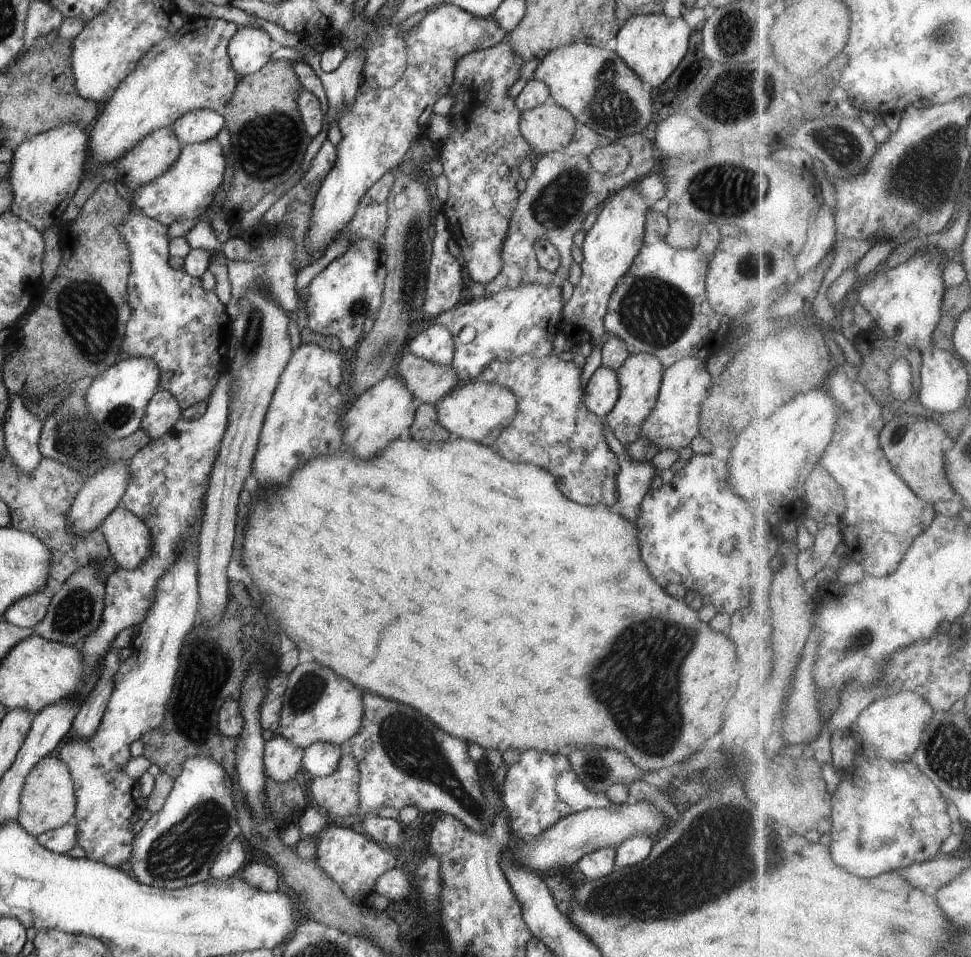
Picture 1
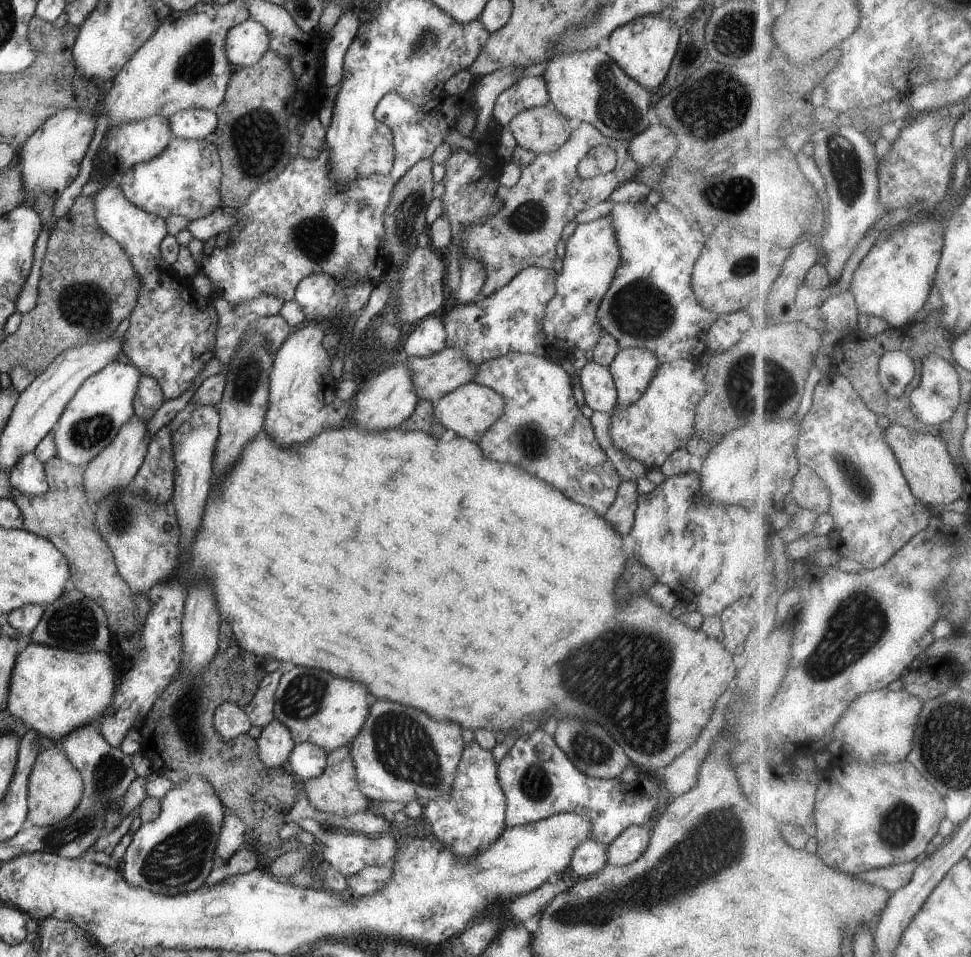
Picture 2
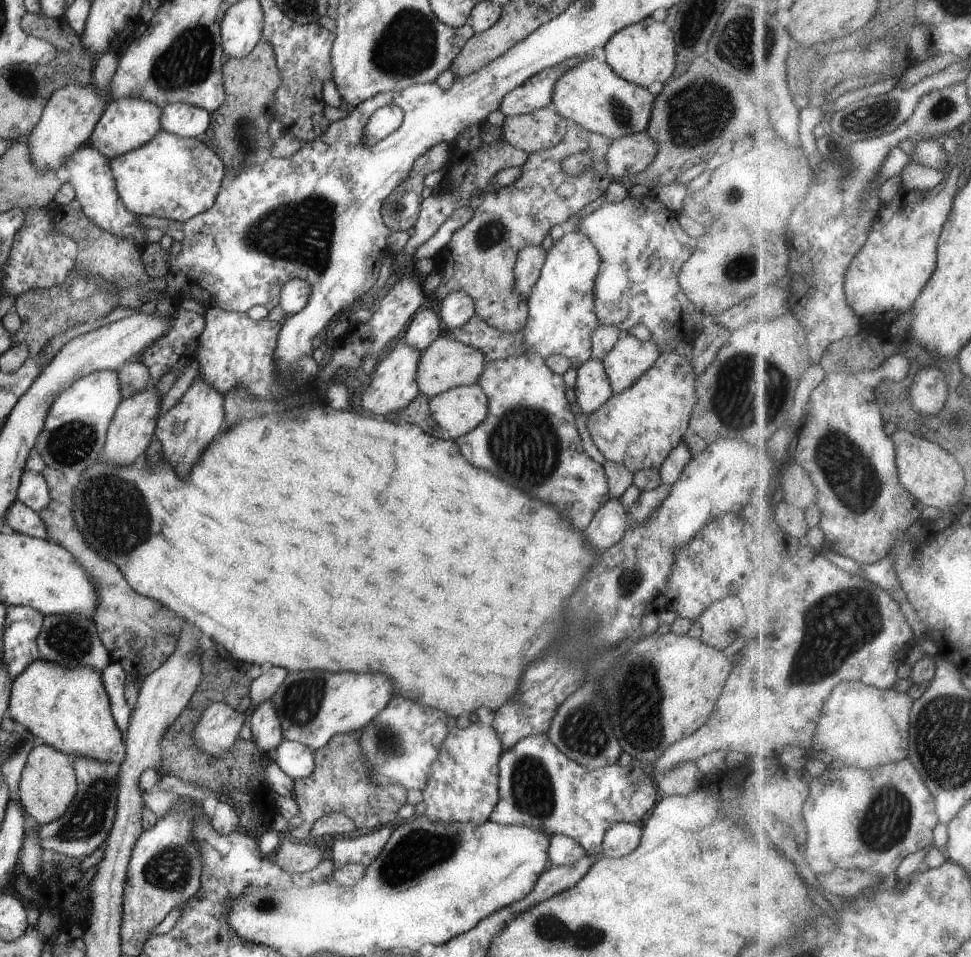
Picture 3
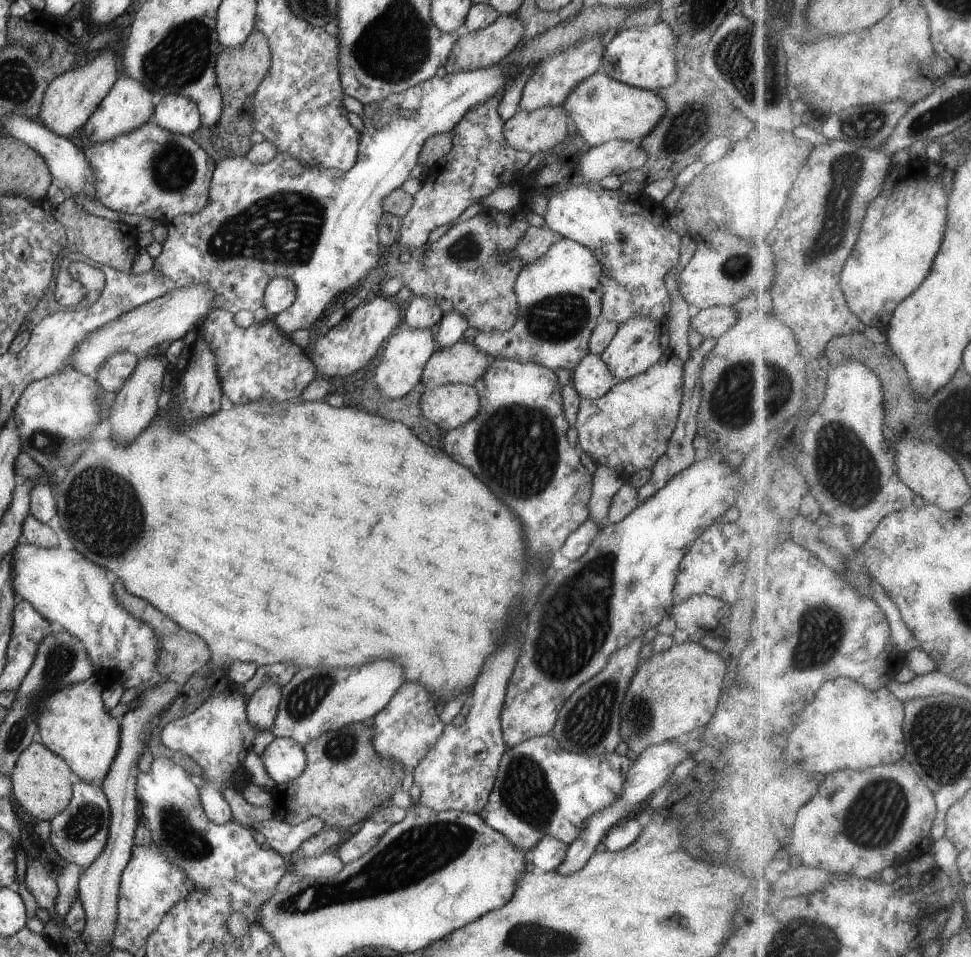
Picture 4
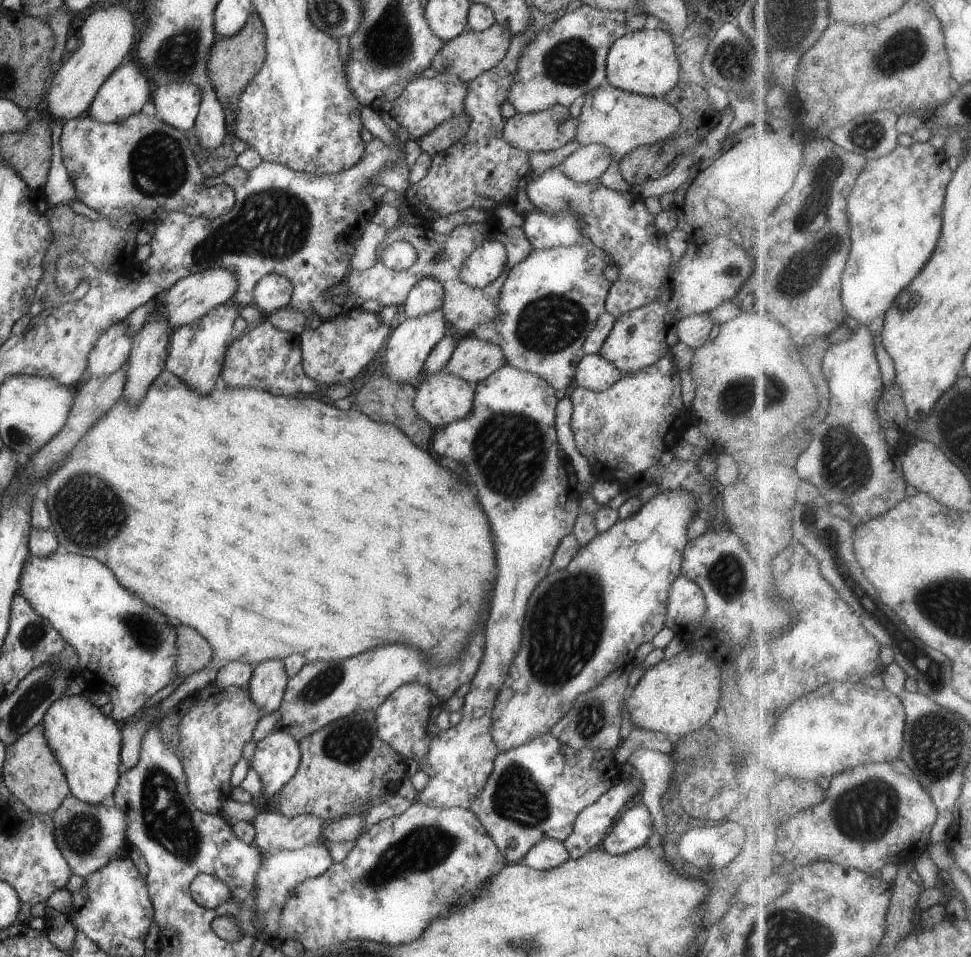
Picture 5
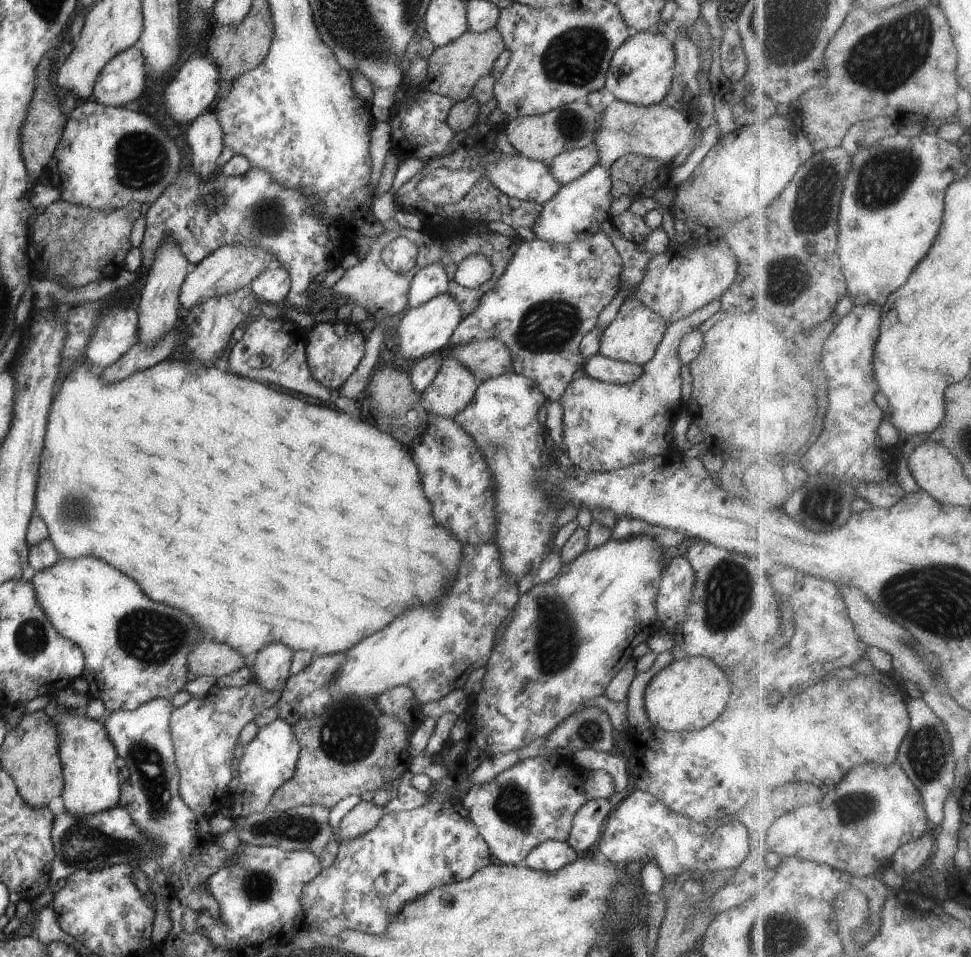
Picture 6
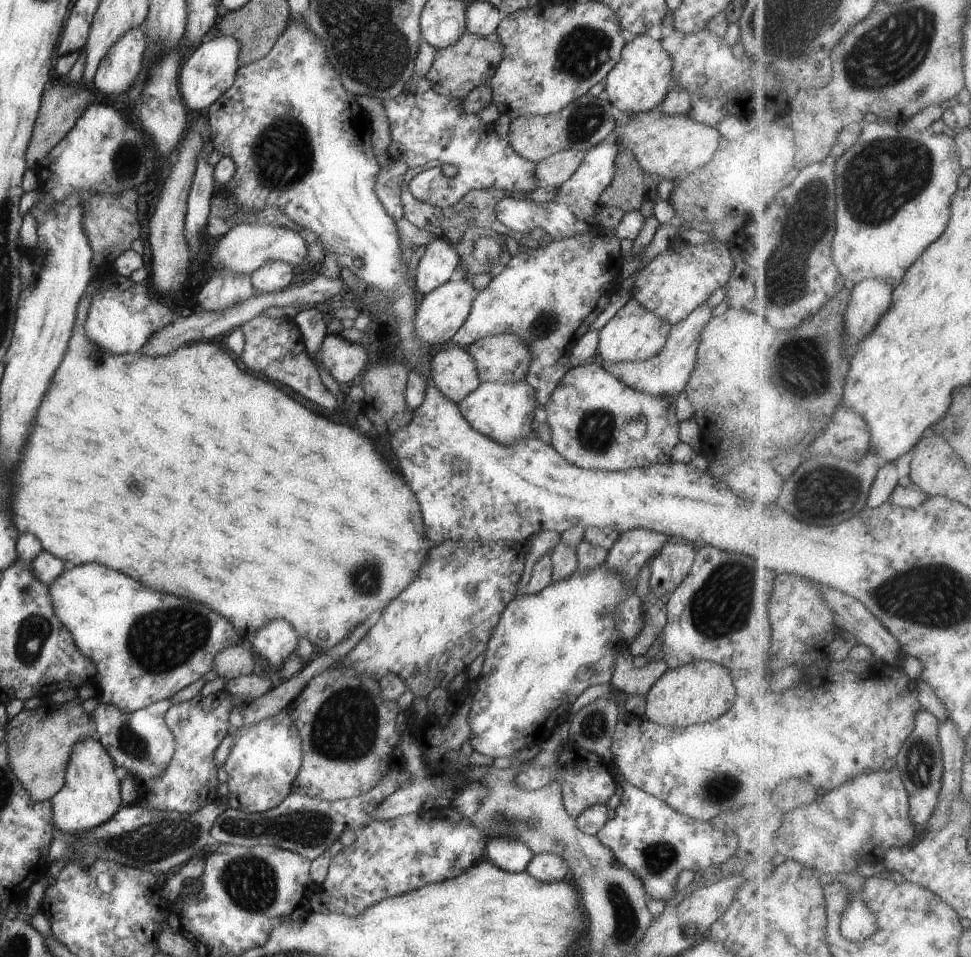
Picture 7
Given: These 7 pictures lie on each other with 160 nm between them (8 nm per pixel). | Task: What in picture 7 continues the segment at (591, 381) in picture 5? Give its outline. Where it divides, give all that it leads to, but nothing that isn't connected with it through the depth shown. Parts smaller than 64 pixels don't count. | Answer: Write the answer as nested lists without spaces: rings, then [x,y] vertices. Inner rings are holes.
[[[706,303],[701,304],[684,320],[672,325],[662,350],[647,361],[620,361],[615,363],[605,361],[598,355],[595,356],[595,359],[603,365],[614,378],[621,380],[626,386],[653,395],[668,395],[676,399],[679,392],[684,390],[687,380],[694,370],[701,334],[704,327],[712,318],[711,311]]]

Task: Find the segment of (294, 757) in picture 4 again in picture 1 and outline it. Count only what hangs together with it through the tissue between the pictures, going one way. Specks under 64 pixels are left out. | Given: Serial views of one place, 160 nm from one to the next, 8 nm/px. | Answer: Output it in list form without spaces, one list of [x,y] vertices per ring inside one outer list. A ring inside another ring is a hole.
[[[322,741],[311,744],[308,748],[303,750],[302,770],[308,770],[308,772],[310,772],[312,776],[315,776],[315,778],[331,775],[333,772],[336,772],[345,748],[346,746]]]

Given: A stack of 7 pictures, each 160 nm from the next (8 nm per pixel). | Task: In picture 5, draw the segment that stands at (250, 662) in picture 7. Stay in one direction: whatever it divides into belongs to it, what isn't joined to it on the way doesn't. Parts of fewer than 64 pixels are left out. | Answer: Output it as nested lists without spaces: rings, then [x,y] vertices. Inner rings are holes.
[[[176,625],[176,666],[175,670],[180,678],[186,678],[198,672],[210,662],[213,655],[210,643],[192,627]]]

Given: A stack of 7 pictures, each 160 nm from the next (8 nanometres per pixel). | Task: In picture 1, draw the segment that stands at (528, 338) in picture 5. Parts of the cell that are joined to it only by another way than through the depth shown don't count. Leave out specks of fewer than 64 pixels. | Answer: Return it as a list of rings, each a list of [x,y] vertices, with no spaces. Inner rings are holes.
[[[638,181],[627,184],[606,200],[596,223],[586,234],[581,249],[584,254],[581,277],[573,288],[572,298],[563,306],[559,324],[559,332],[570,337],[574,343],[589,342],[595,347],[604,336],[603,318],[608,312],[612,291],[640,252],[649,210],[651,208],[647,200],[639,191]]]

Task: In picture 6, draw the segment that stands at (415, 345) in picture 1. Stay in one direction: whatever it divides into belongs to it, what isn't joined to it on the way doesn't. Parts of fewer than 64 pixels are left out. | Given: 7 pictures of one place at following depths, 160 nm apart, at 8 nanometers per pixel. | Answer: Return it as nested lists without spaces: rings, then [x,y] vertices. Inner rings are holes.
[[[440,262],[428,264],[422,268],[414,278],[409,287],[407,305],[410,309],[426,304],[428,300],[449,293],[450,278],[446,268]]]

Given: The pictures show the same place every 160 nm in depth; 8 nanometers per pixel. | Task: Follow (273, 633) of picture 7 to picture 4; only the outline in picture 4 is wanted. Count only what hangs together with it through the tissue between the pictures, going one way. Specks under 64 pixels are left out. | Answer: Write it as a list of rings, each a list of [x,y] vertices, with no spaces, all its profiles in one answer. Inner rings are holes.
[[[265,683],[247,698],[245,706],[247,721],[259,732],[270,730],[281,700],[282,687],[274,683]]]

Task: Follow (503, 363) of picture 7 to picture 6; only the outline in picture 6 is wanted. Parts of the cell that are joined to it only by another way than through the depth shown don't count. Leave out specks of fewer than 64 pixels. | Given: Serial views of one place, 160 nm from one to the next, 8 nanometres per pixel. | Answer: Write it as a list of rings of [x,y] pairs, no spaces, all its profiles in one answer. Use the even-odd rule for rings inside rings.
[[[496,338],[453,346],[446,353],[454,360],[460,360],[482,383],[512,368],[512,354],[508,346]]]

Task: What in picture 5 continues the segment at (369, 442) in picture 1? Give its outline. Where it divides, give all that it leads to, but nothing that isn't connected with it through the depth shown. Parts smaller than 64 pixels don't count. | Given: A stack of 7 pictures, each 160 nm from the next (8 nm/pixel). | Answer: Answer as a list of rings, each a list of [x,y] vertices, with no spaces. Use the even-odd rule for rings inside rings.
[[[440,309],[420,317],[406,318],[398,327],[392,329],[386,339],[386,350],[384,350],[384,370],[391,381],[409,385],[419,383],[424,374],[427,356],[446,334],[444,318],[444,309]]]

